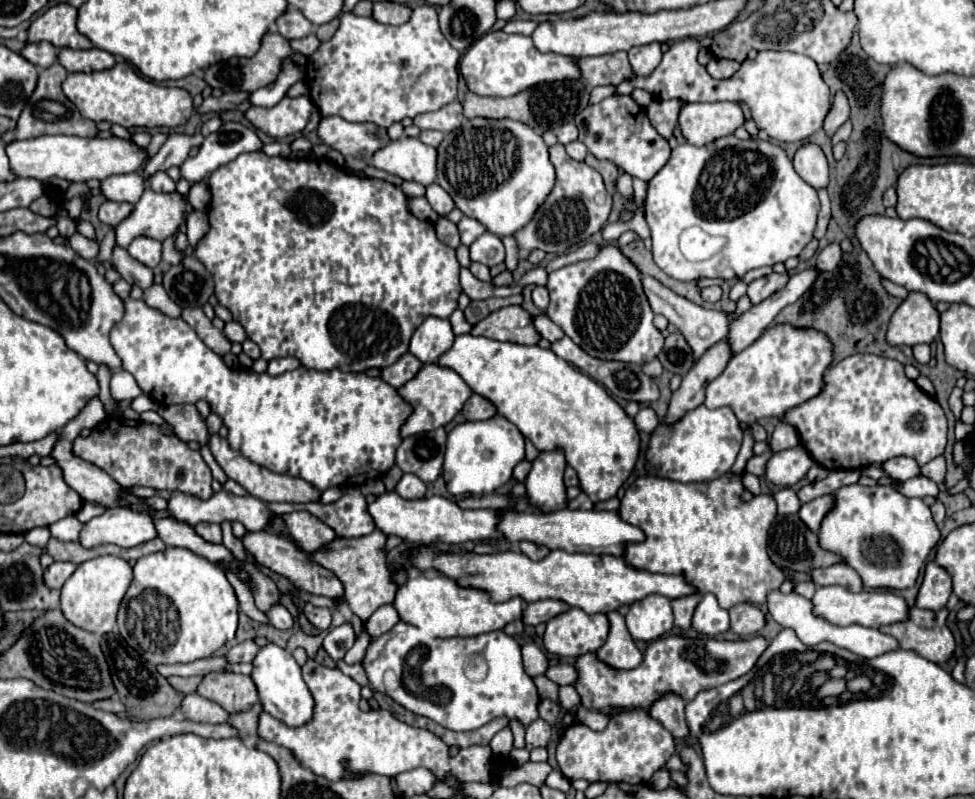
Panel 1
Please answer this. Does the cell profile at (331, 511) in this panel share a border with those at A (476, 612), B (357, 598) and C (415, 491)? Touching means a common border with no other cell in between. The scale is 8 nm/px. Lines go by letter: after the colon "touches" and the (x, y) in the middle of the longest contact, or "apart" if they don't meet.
A: apart
B: touches (357, 537)
C: apart

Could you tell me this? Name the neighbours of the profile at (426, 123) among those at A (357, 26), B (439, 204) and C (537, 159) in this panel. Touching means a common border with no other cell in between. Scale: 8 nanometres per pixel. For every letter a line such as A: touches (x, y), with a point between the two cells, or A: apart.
A: touches (434, 110)
B: apart
C: touches (455, 128)

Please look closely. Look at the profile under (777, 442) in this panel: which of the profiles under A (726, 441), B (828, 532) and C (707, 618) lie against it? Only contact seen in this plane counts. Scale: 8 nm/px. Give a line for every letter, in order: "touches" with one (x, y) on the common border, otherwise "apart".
A: apart
B: apart
C: apart

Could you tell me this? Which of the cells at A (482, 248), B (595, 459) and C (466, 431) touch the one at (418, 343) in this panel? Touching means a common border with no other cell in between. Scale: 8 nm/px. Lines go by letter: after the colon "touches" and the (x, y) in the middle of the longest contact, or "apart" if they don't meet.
A: apart
B: touches (447, 349)
C: apart

